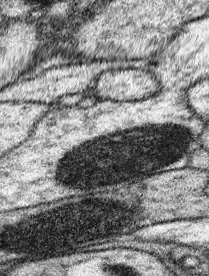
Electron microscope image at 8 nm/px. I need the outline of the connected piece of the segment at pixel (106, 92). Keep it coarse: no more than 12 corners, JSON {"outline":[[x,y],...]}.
{"outline":[[149,68],[99,74],[93,96],[139,102],[159,90]]}

